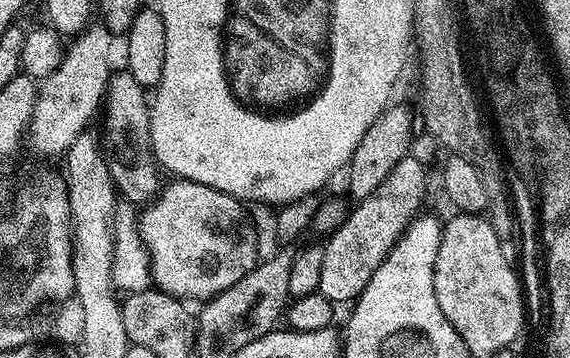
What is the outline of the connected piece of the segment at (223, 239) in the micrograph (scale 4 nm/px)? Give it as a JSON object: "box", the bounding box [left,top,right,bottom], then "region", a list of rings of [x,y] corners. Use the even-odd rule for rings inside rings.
{"box":[137,178,261,302],"region":[[[178,178],[172,181],[172,184],[164,183],[158,195],[137,216],[139,236],[143,239],[147,256],[151,260],[151,279],[156,289],[167,292],[171,297],[178,297],[184,302],[206,302],[229,290],[235,282],[241,281],[245,274],[255,268],[261,260],[259,244],[255,241],[255,232],[251,229],[250,222],[247,221],[248,209],[244,201],[201,182]]]}

